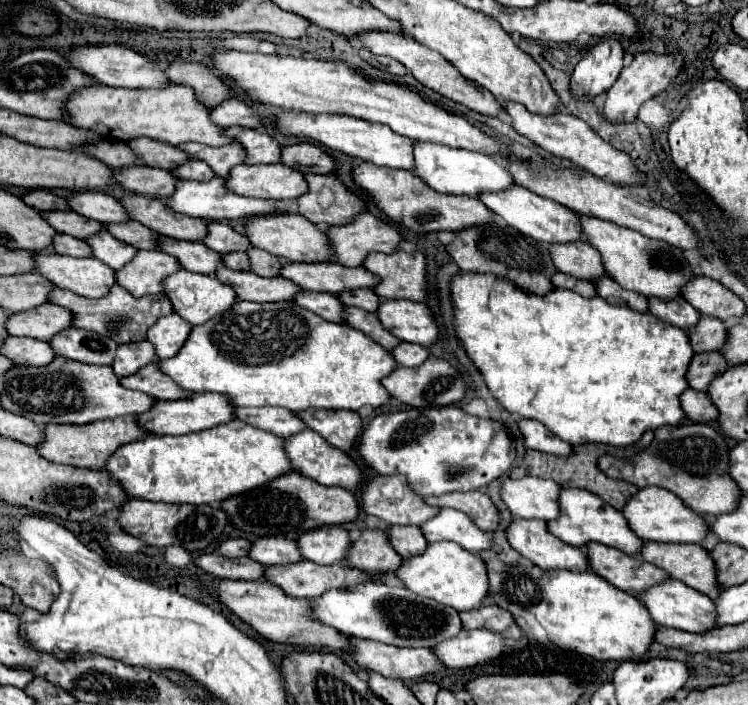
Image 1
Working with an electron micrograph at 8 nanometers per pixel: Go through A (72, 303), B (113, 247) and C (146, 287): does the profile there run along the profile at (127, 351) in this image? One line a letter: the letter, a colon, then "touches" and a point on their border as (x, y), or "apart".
A: touches (132, 341)
B: apart
C: apart

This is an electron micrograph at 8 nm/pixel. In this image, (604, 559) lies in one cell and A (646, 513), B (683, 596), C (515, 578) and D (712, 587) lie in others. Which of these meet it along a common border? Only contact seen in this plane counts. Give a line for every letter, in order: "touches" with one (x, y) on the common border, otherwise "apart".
A: apart
B: touches (652, 585)
C: touches (610, 583)
D: touches (654, 565)

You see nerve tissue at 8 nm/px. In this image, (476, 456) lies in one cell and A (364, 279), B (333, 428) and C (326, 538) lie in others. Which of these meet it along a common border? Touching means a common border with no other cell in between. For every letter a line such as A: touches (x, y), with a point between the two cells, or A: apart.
A: apart
B: touches (358, 436)
C: apart

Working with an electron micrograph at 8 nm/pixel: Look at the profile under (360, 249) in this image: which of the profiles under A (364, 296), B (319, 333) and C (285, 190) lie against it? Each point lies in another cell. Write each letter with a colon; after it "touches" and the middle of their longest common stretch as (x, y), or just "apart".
A: apart
B: apart
C: apart

